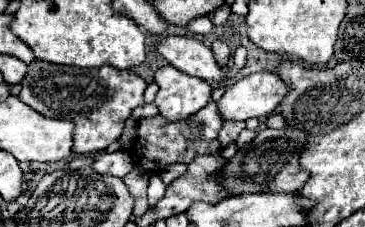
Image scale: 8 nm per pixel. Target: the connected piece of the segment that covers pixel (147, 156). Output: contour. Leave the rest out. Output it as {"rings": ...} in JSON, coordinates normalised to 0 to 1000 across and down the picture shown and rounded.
{"rings":[[[575,449],[537,502],[526,502],[510,529],[493,537],[460,537],[449,511],[416,511],[416,520],[389,520],[378,564],[384,564],[384,608],[373,617],[373,661],[367,687],[384,687],[384,731],[400,740],[405,758],[438,758],[444,740],[499,714],[521,722],[532,687],[548,678],[603,678],[603,626],[597,626],[597,581],[614,546],[614,520],[597,493],[597,467]]]}

